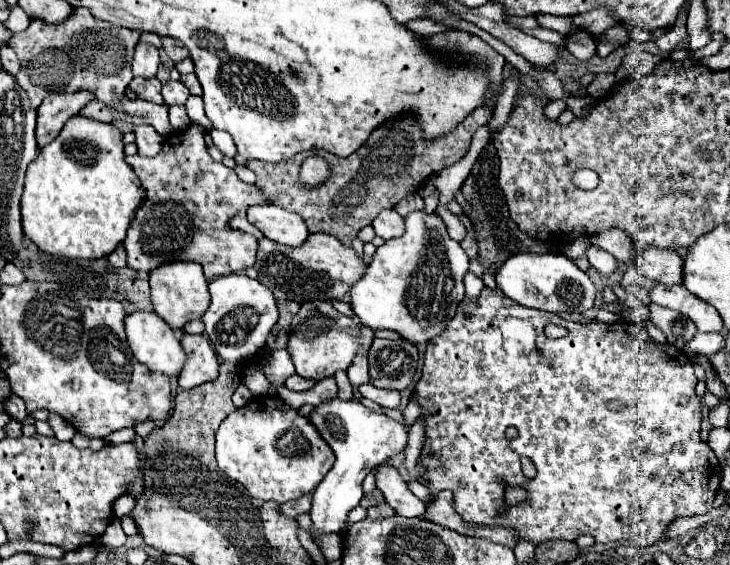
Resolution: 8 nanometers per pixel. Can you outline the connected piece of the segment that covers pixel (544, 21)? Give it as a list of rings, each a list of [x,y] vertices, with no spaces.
[[[543,14],[543,16],[541,16],[541,26],[549,28],[549,30],[555,30],[555,32],[561,32],[563,36],[567,36],[569,30],[573,28],[573,22],[571,22],[571,18],[561,18],[561,16],[547,16],[547,14]]]

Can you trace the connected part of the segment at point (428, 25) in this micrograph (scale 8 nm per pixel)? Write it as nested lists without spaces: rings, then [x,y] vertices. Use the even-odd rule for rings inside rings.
[[[413,20],[407,24],[409,30],[413,30],[415,34],[421,34],[421,36],[435,36],[439,32],[447,32],[447,30],[453,30],[453,28],[447,28],[445,24],[439,24],[439,22],[433,22],[433,20]]]

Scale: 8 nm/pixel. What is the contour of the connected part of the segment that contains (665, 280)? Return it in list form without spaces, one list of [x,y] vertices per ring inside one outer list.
[[[645,248],[637,256],[637,264],[641,272],[665,286],[683,282],[683,260],[669,248]]]

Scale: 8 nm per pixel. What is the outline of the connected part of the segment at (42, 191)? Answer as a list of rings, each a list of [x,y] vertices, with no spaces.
[[[73,116],[65,122],[61,134],[39,150],[39,156],[27,168],[21,216],[23,232],[43,252],[59,258],[103,258],[125,240],[137,206],[143,202],[143,188],[133,168],[125,162],[123,148],[123,134],[113,124]]]

